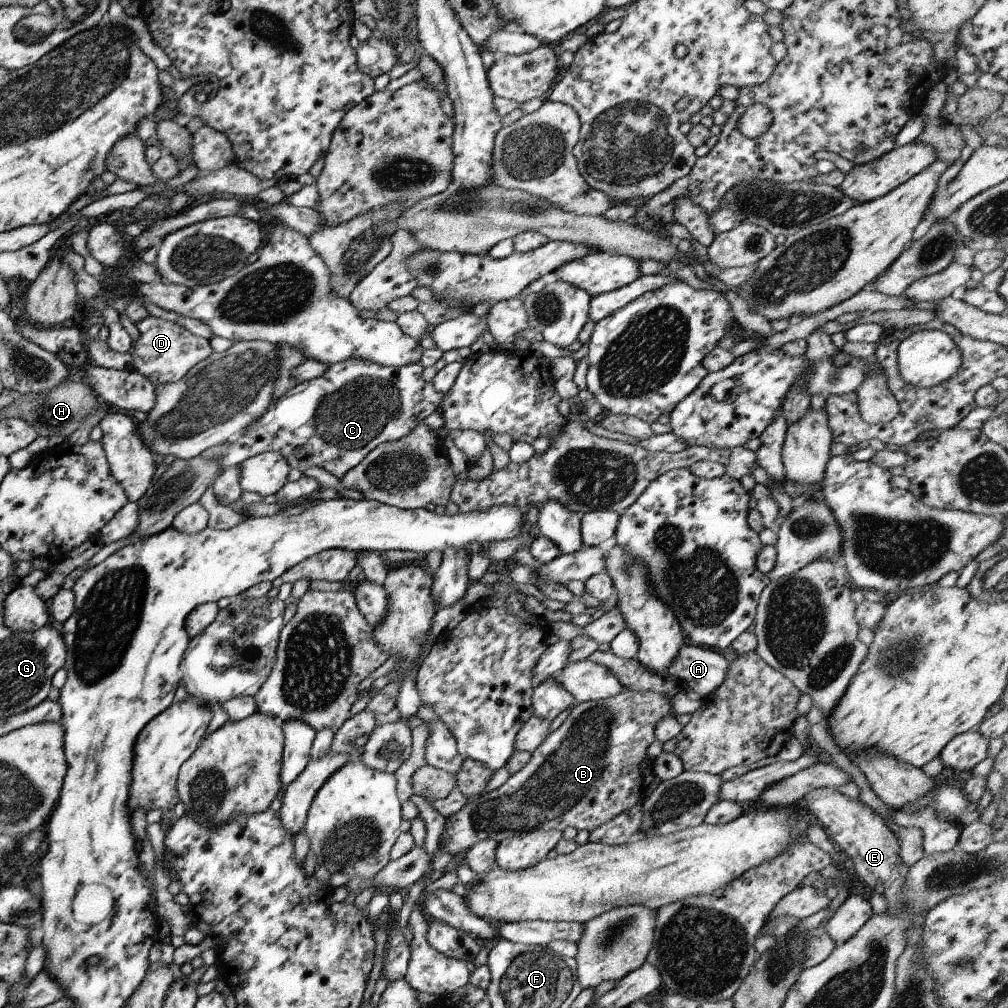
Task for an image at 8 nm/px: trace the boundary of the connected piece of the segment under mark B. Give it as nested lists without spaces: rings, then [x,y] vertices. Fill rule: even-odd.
[[[624,689],[614,697],[602,701],[578,703],[560,726],[531,752],[529,762],[519,771],[509,775],[501,786],[467,801],[457,812],[444,818],[442,832],[438,836],[437,854],[451,854],[453,858],[459,859],[473,843],[480,840],[491,839],[497,843],[511,835],[537,827],[558,831],[573,827],[577,831],[586,830],[590,833],[624,810],[629,810],[646,793],[643,778],[638,773],[638,764],[645,758],[647,746],[655,739],[655,723],[669,713],[669,699],[653,691]]]

